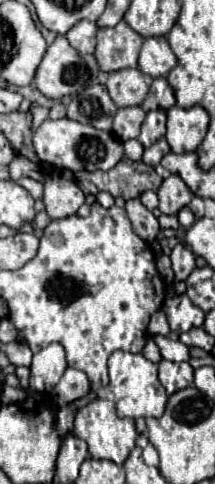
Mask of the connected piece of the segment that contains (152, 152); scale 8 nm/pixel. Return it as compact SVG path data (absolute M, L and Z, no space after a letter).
M159 139L157 143L153 143L151 147L147 147L145 149L145 153L143 153L143 163L147 163L147 165L159 165L159 161L161 161L161 157L163 155L167 155L171 151L171 147L167 145L167 141L165 139Z

